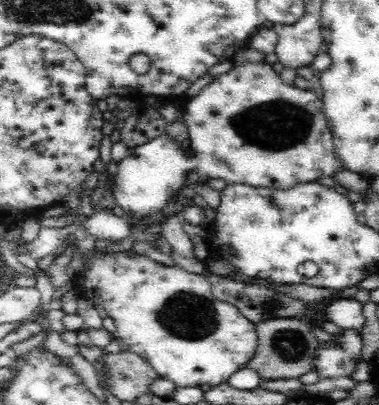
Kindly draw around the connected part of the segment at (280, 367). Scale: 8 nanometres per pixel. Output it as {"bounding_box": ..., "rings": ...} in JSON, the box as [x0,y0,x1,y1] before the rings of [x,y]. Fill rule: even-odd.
{"bounding_box":[245,318,320,380],"rings":[[[274,318],[254,323],[254,329],[257,330],[258,343],[245,367],[257,371],[260,378],[265,380],[296,378],[298,375],[314,370],[316,348],[320,343],[306,324],[293,318]]]}

